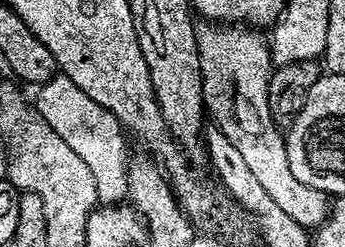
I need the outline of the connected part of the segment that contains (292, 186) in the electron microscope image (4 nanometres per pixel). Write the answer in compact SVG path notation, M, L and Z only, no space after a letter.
M219 22L200 23L196 27L195 37L203 71L203 103L210 119L211 116L215 119L212 120L214 127L219 128L221 134L229 138L229 142L233 142L234 148L243 155L244 161L249 165L249 171L257 177L258 184L271 195L277 206L281 206L281 210L285 210L285 214L289 214L289 218L293 218L293 222L308 230L318 228L327 220L329 197L327 193L313 186L305 186L305 182L295 177L293 170L289 170L287 165L285 136L269 110L269 82L273 65L268 37L251 26L224 26Z

